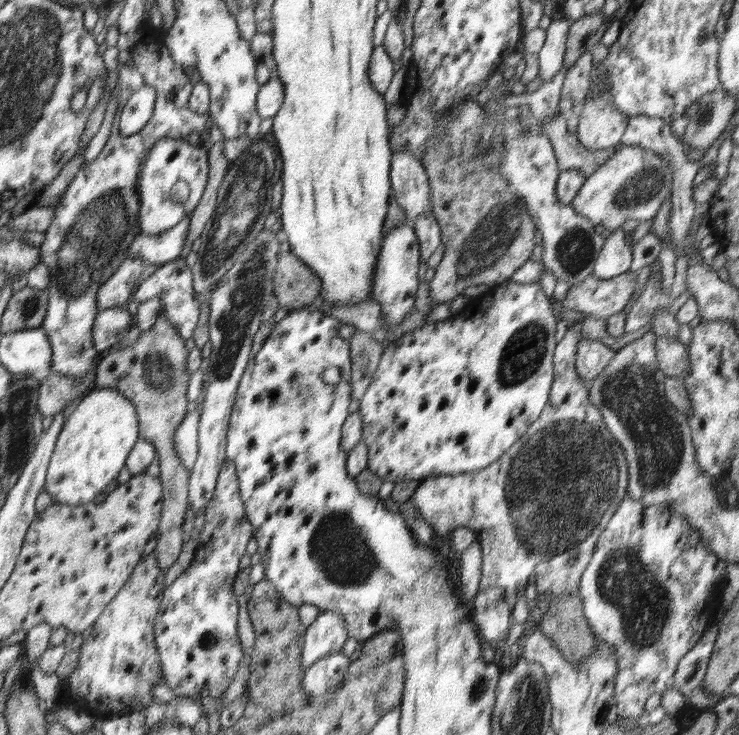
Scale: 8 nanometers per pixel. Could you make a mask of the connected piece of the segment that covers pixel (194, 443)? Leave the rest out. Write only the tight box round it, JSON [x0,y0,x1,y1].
[174,408,200,472]

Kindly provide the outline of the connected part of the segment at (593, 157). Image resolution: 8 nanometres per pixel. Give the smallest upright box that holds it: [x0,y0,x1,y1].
[542,113,617,176]

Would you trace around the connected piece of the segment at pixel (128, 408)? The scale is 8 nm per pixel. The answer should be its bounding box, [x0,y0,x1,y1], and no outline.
[44,388,139,506]

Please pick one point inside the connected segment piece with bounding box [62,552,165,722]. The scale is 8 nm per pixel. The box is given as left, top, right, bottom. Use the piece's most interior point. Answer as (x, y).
(119, 662)

